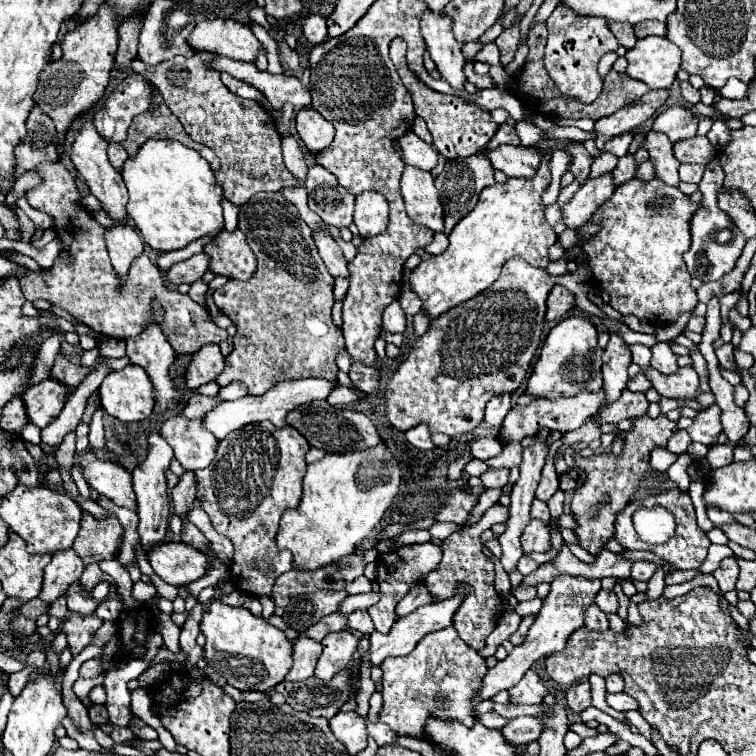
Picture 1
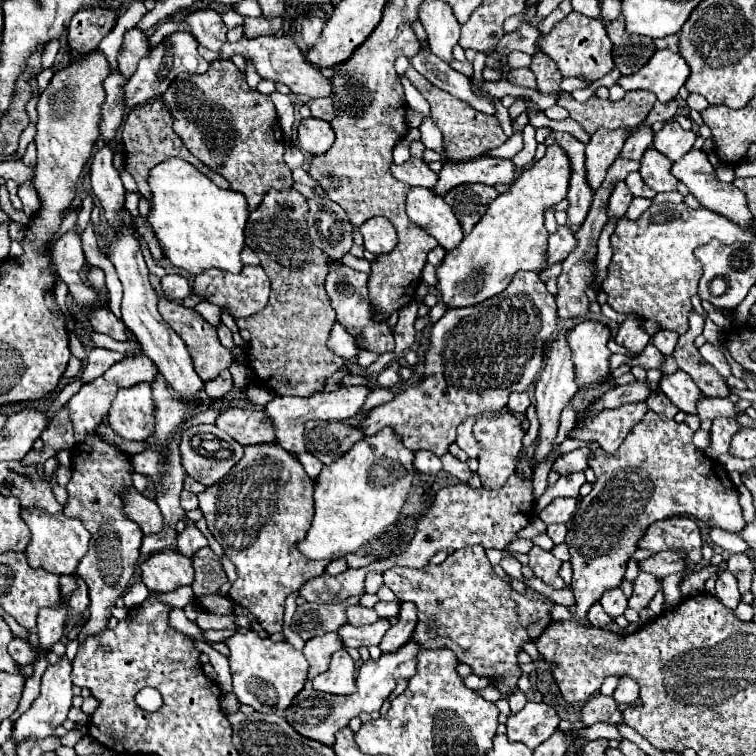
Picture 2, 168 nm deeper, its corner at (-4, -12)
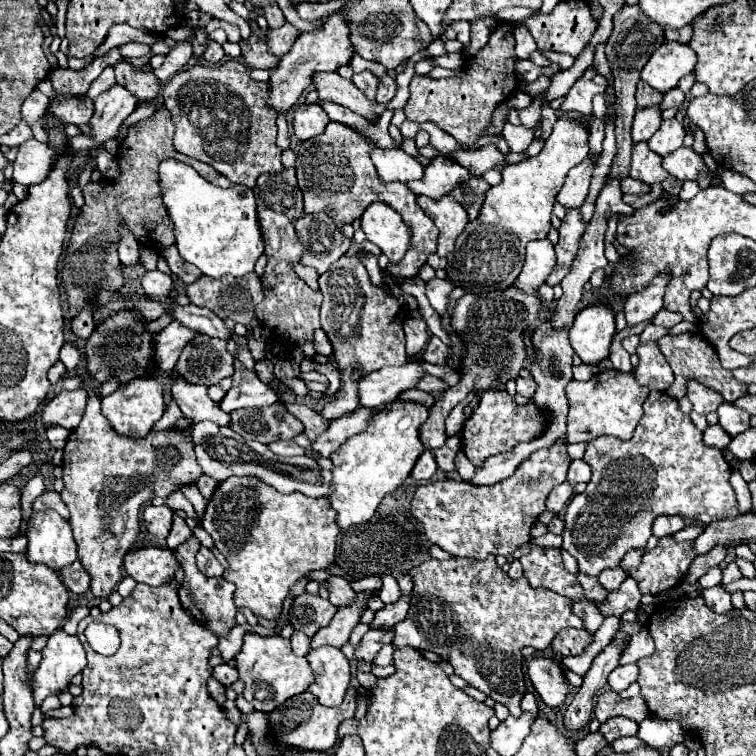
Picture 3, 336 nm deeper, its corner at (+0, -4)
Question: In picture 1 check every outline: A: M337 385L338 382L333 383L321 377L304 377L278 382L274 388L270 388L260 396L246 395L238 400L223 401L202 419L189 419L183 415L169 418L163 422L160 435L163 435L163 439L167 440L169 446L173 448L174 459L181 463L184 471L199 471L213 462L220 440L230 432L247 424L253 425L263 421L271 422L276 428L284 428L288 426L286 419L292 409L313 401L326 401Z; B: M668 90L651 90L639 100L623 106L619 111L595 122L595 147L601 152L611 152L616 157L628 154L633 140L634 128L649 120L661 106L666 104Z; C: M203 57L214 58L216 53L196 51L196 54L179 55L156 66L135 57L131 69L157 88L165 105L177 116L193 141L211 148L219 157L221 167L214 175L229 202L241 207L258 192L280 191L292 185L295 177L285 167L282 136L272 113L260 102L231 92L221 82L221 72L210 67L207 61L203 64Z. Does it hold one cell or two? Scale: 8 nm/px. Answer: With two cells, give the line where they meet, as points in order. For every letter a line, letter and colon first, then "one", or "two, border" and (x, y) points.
A: two, border (202, 419), (202, 425), (219, 441)
B: two, border (630, 131), (614, 135), (603, 146), (604, 151)
C: one

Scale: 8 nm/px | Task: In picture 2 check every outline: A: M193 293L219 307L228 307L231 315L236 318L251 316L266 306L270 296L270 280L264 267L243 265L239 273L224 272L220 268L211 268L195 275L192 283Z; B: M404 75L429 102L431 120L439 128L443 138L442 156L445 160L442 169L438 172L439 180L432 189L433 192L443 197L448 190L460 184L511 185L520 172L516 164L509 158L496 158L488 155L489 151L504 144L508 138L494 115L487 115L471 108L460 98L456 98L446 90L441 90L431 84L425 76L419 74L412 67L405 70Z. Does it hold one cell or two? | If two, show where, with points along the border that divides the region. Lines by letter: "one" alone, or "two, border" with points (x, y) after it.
A: one
B: two, border (487, 155), (467, 159), (463, 162), (445, 160)

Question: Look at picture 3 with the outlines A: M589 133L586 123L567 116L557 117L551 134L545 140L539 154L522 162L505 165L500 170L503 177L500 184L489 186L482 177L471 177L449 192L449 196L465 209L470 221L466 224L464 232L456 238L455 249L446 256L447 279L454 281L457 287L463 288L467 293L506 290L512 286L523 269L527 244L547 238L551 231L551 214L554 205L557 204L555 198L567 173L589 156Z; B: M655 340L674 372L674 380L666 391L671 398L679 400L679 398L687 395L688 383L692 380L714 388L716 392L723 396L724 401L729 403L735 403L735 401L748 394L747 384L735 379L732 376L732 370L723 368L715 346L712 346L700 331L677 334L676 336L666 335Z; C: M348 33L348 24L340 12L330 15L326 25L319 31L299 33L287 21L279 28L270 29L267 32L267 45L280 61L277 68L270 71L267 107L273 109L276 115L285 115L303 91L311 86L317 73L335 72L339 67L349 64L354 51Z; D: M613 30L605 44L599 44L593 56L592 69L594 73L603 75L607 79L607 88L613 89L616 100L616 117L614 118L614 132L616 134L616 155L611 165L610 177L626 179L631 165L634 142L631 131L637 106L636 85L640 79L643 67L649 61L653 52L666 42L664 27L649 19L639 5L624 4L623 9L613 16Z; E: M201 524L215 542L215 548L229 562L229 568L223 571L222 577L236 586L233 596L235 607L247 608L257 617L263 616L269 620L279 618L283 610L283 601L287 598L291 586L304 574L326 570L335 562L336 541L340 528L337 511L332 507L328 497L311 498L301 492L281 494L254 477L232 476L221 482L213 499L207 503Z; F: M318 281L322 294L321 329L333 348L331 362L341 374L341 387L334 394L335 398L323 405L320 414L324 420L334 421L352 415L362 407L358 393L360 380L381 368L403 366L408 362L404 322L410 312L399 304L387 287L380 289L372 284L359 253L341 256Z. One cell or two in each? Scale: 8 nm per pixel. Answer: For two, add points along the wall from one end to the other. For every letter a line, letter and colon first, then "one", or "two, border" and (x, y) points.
A: two, border (491, 186), (484, 195), (478, 214), (470, 221)
B: one
C: two, border (300, 33), (292, 43), (290, 50), (279, 58)
D: two, border (606, 43), (604, 53), (613, 78), (613, 88)
E: one
F: one

